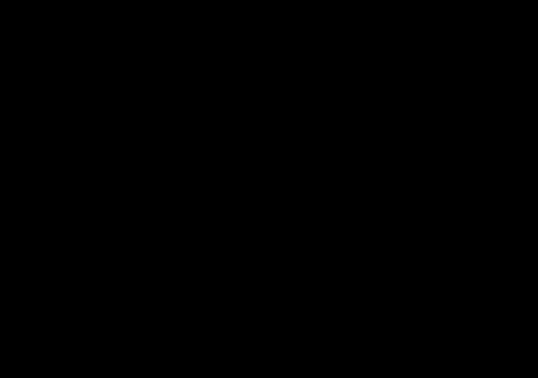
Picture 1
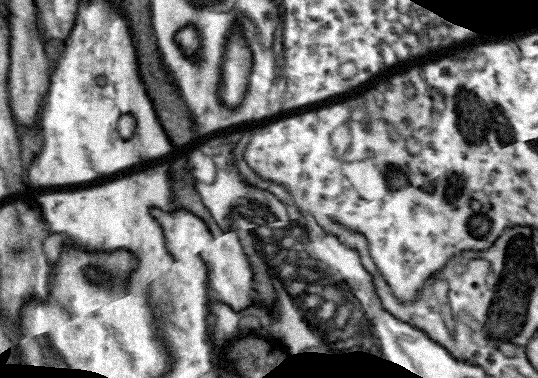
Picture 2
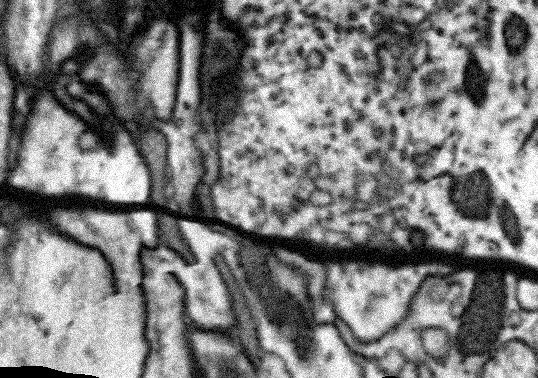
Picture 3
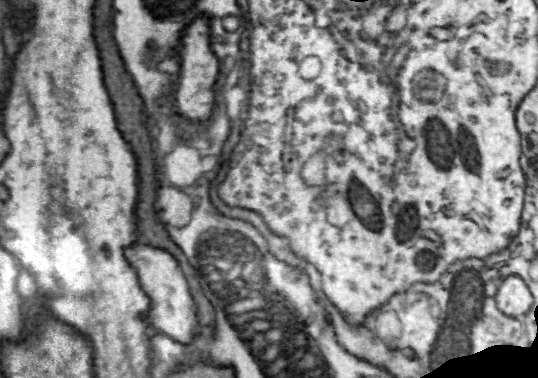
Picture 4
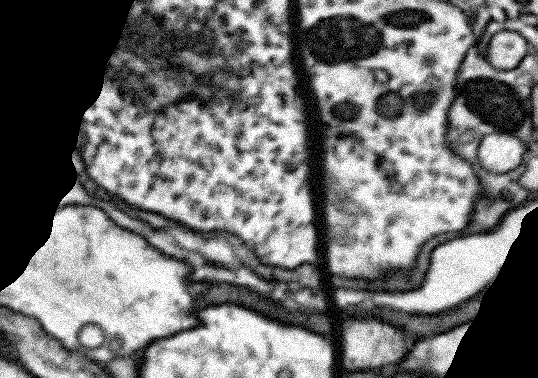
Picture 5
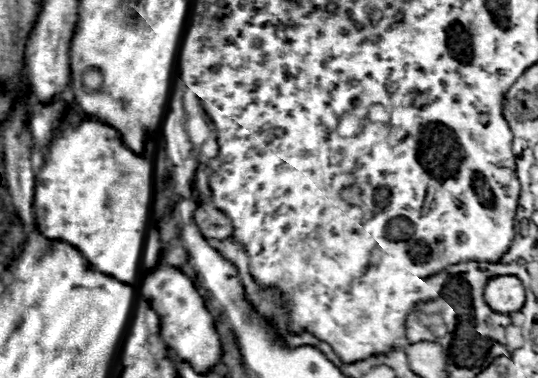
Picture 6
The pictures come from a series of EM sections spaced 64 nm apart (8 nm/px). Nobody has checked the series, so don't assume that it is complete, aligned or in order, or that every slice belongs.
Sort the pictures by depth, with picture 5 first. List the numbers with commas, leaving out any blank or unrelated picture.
5, 6, 3, 2, 4

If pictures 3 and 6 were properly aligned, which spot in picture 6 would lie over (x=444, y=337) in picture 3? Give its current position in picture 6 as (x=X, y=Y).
(x=432, y=354)

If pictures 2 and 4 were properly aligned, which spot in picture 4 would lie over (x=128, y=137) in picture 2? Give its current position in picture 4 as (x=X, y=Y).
(x=90, y=142)

